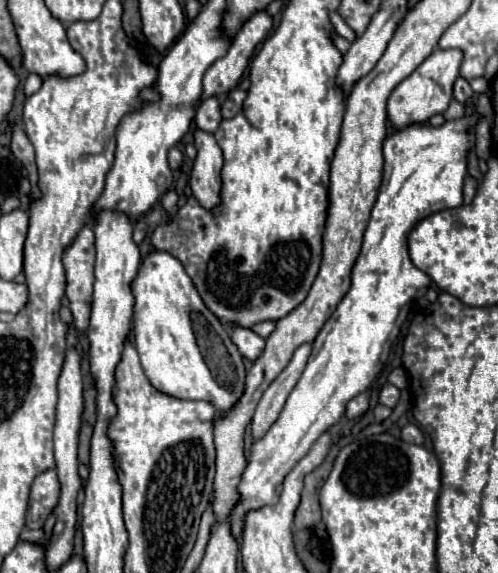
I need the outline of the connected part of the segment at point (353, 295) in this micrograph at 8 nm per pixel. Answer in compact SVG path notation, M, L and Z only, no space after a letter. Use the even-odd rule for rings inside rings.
M474 105L474 111L472 111L470 117L464 115L460 119L446 121L440 127L410 125L410 127L398 129L390 137L386 137L386 141L384 141L382 185L380 185L378 199L374 203L374 211L370 215L368 227L364 231L362 251L360 251L358 261L354 263L354 269L352 269L350 291L344 295L344 299L338 303L332 317L324 323L322 331L314 339L312 353L310 353L310 359L306 363L306 369L304 369L302 377L298 379L296 387L292 389L292 393L288 395L288 401L286 401L278 421L268 429L268 433L262 439L252 443L250 461L246 465L246 471L244 471L240 487L238 487L240 501L238 501L238 505L234 507L234 513L232 513L232 533L236 537L242 533L246 511L262 507L262 505L276 503L278 493L282 489L284 475L308 453L312 443L326 429L330 429L334 423L338 423L340 415L344 413L346 403L352 397L356 397L358 393L362 393L374 381L374 377L382 371L382 367L388 359L390 347L392 347L392 343L398 337L400 327L402 327L400 311L408 303L424 297L428 287L430 287L430 277L424 271L420 271L418 267L414 267L414 263L410 261L408 235L420 219L426 219L426 217L430 217L430 215L434 215L442 209L452 209L452 207L462 205L462 201L464 201L462 189L464 189L464 181L468 177L468 153L474 151L474 147L476 147L476 123L478 123L478 119L480 119L480 115L478 115L476 105Z

